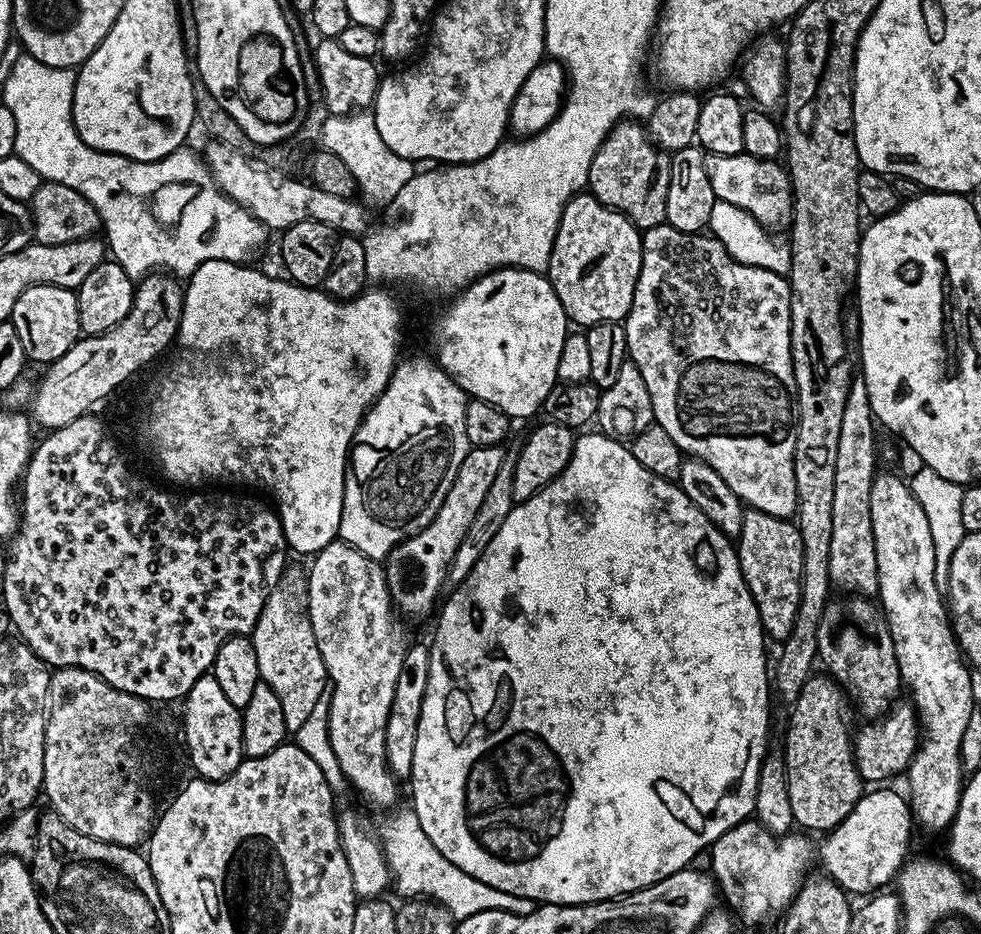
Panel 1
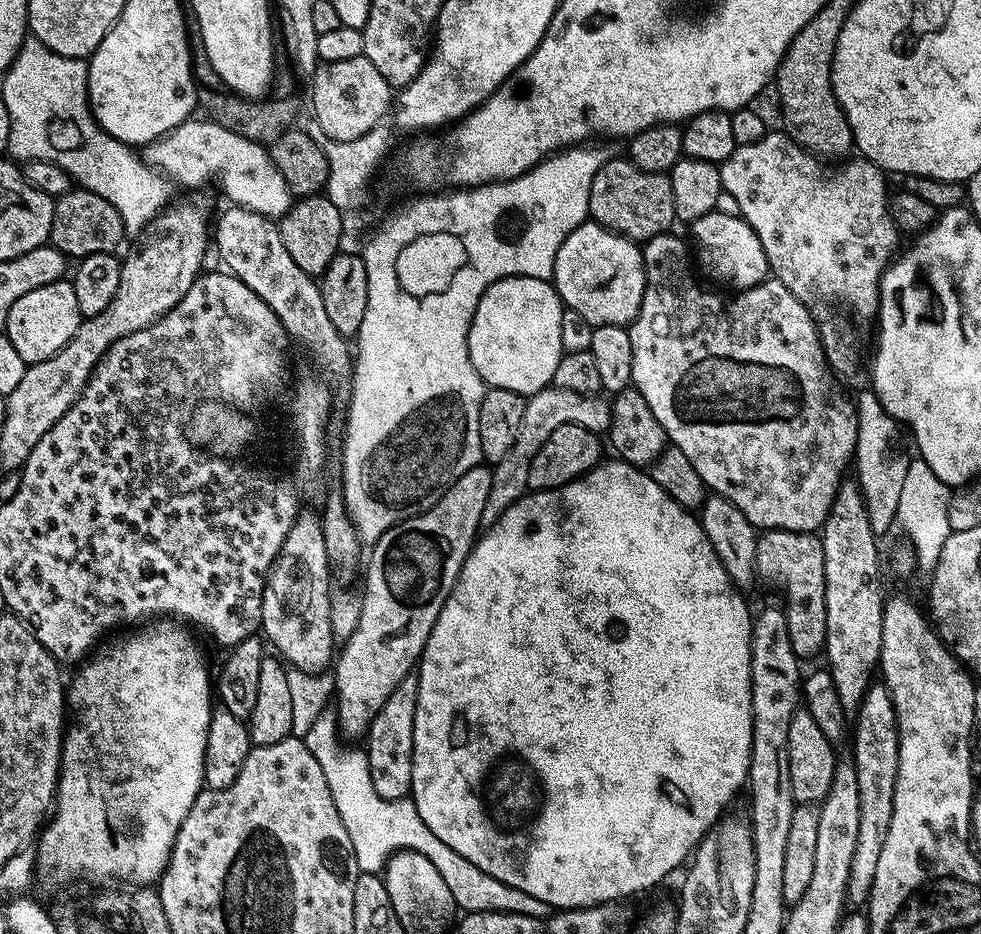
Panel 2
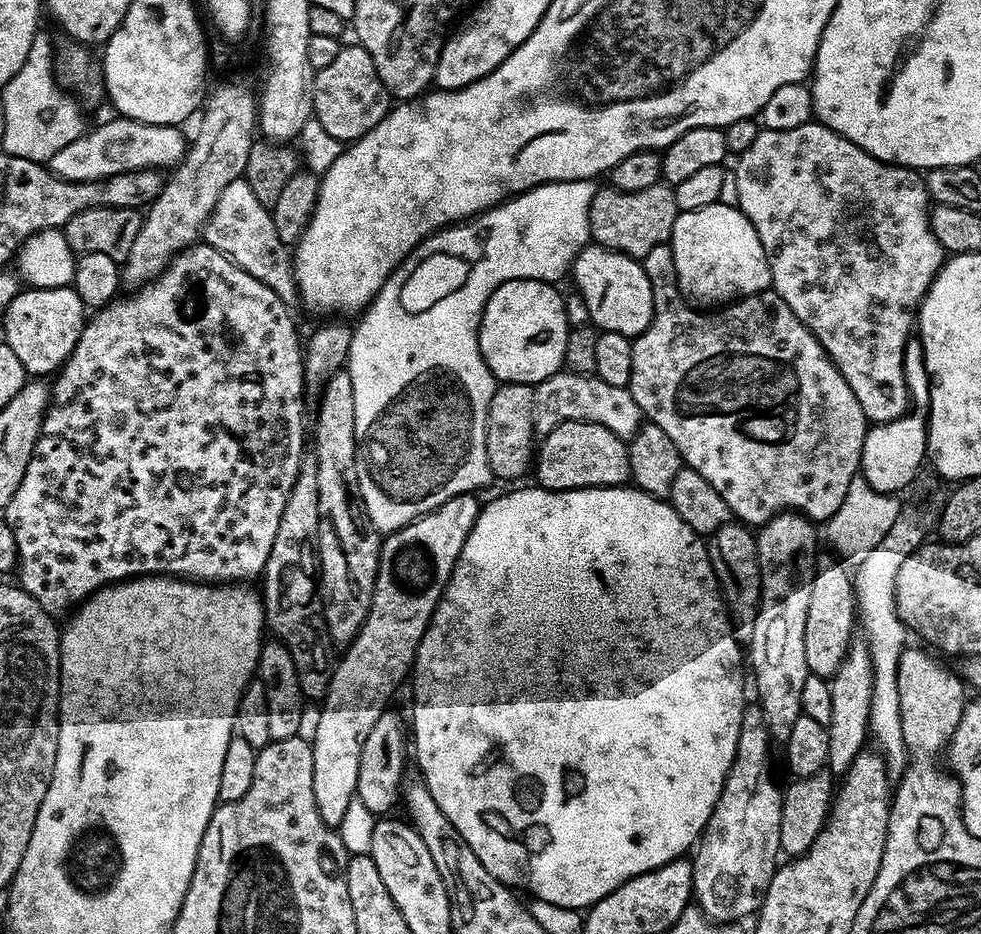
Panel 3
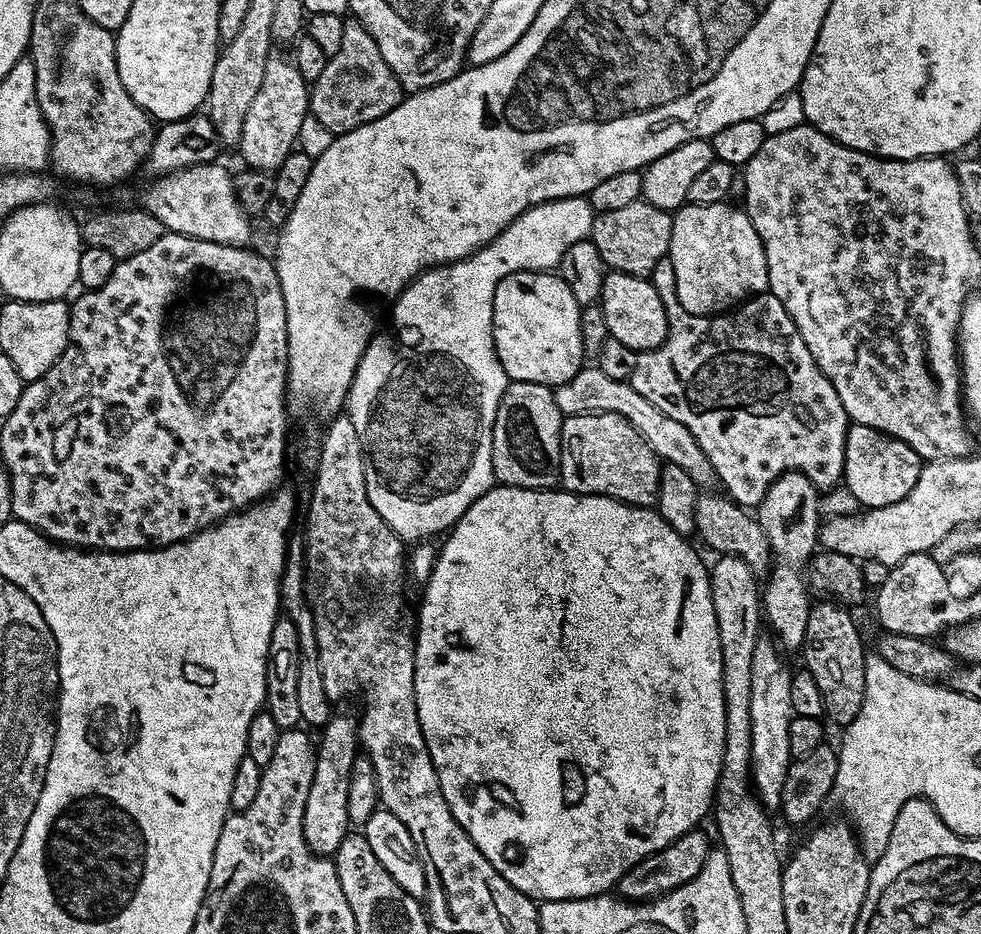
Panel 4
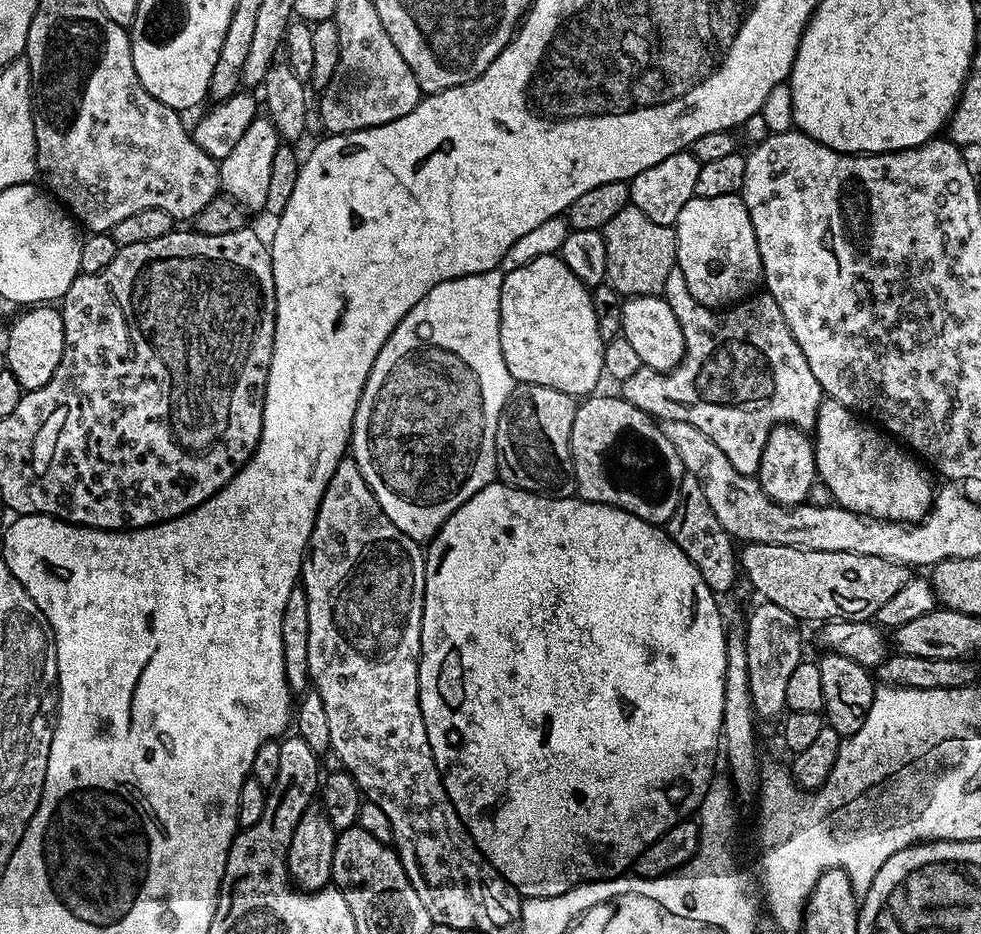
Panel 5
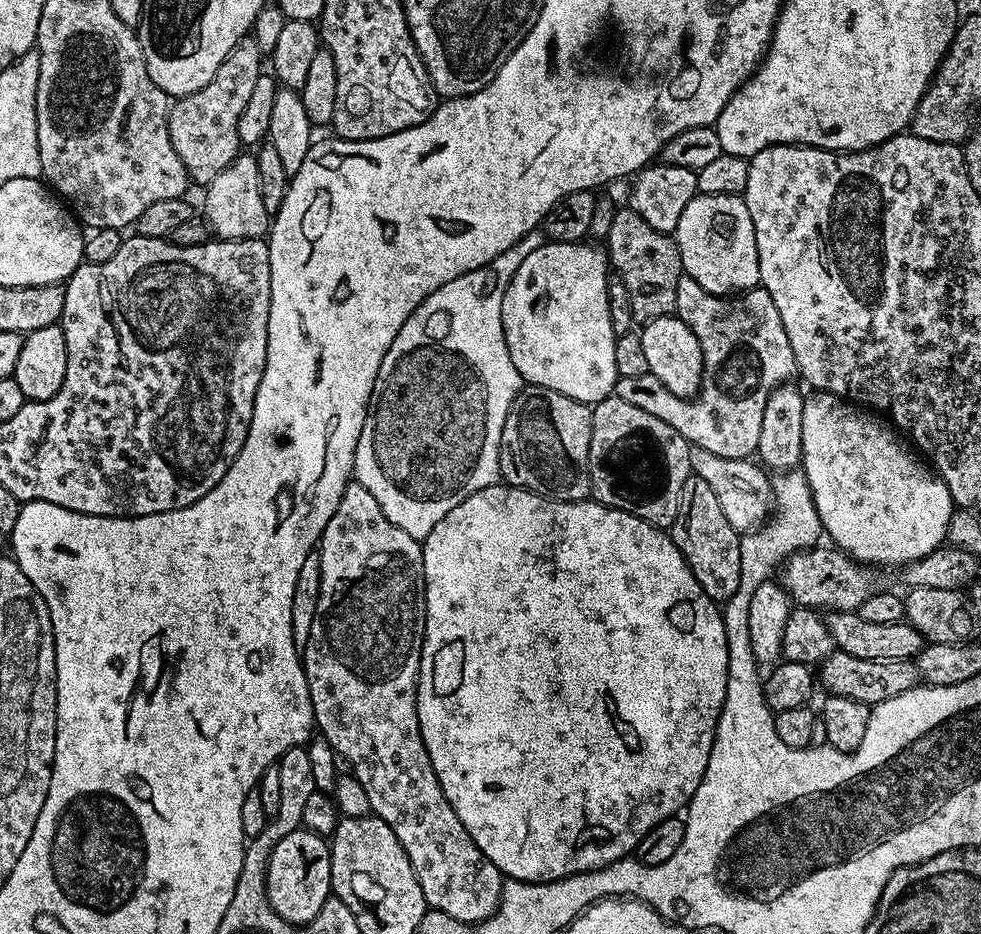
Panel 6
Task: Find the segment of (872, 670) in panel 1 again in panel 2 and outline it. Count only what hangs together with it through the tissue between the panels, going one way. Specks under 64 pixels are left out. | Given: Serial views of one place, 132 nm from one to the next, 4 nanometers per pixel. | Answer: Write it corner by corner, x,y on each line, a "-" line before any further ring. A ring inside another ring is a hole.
874,682
868,688
859,708
854,713
854,732
856,737
852,740
852,753
850,759
856,766
858,774
858,790
860,791
860,809
862,810
862,822
858,826
858,846
854,846
854,862
850,866
850,882
848,883
847,903
863,905
868,899
868,893
872,891
874,882
874,870
878,870
878,854
882,854
882,842
884,835
888,833
888,823
892,817
894,806
894,786
898,778
898,718
894,710
892,695
882,682

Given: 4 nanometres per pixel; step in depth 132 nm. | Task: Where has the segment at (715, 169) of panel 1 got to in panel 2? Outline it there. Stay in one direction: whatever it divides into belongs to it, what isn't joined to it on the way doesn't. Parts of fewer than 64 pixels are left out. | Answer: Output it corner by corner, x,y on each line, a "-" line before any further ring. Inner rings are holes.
768,130
765,131
762,138
758,138
758,142
739,145
730,153
728,159
719,165
719,170
724,191
732,195
734,202
738,202
740,215
752,227
754,234
758,234
758,242
762,242
762,250
766,250
768,267
775,280
782,282
782,286
786,286
786,290
790,290
790,294
794,294
794,298
812,302
815,296
821,296
822,299
829,300
832,304
845,304
858,319
868,320
871,316
873,319
880,310
880,278
884,275
884,270
888,267
890,261
897,255
896,236
898,237
898,229
895,222
890,218
890,210
888,209
890,187
888,188
887,182
884,181
886,179
884,169
863,158
852,159
845,159
837,167
841,167
837,172
827,172
824,169
827,167
811,152
807,152
802,146
798,146
798,142
790,139
787,132

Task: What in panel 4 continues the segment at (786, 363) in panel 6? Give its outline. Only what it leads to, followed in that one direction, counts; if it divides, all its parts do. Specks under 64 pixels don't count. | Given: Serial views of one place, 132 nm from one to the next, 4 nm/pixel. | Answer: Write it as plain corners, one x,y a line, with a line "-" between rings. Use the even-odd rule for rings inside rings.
665,258
662,262
658,262
658,266
654,266
650,279
654,290
658,290
658,298
662,298
664,303
664,309
668,315
668,333
657,348
651,348
650,351
637,355
634,374
630,382
634,386
634,390
638,390
638,394
642,394
642,398
646,398
646,402
654,402
654,406
658,406
658,410
662,410
664,416
674,418
674,422
682,422
682,426
686,426
690,430
690,434
694,434
698,446
702,446
706,458
710,458
710,466
714,466
717,481
721,485
724,483
725,490
723,489
723,491
730,499
741,508
755,509
762,502
768,487
784,472
804,473
804,476
810,478
810,482
817,490
829,490
837,487
844,474
846,434
850,421
842,406
842,398
838,398
838,390
834,390
830,378
826,378
826,374
822,374
822,370
818,370
818,366
814,362
806,342
802,342
802,334
798,334
786,306
782,306
782,302
778,302
776,296
761,294
748,297
735,308
722,312
718,316
695,316
682,310
682,302
678,302
678,290
674,282
674,266
671,260

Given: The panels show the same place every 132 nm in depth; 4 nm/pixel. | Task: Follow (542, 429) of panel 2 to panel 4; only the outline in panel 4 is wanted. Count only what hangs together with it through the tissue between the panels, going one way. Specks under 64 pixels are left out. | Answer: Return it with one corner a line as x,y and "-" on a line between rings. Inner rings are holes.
584,366
578,374
574,374
574,378
570,378
570,382
555,385
553,396
561,417
577,416
587,412
618,414
626,418
626,422
630,422
630,426
634,426
634,430
638,430
642,438
646,438
646,442
656,451
661,461
682,466
682,470
686,470
686,474
690,474
690,478
696,483
697,489
708,490
717,483
714,466
710,466
710,458
706,458
694,434
690,434
690,430
682,426
682,422
674,422
674,418
664,416
662,410
654,406
654,402
646,402
646,398
642,398
642,394
634,390
631,382
609,378
595,366

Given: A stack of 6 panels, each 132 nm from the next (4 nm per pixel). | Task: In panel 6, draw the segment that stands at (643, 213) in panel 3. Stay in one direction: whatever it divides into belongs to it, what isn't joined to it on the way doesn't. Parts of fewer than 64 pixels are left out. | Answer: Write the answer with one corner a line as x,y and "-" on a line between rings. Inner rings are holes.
631,206
617,207
614,223
610,226
610,234
606,238
606,255
615,275
620,276
622,282
626,282
626,294
630,294
632,319
637,325
643,326
654,318
675,313
678,278
684,275
684,267
676,241
669,233
654,230
654,226
650,226
650,222
646,222
646,218
642,218
642,214
638,214

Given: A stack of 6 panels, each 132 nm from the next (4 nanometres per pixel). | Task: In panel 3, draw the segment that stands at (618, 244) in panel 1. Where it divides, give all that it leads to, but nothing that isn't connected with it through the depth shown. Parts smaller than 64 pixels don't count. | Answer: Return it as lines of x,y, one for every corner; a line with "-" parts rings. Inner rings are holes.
589,242
576,255
570,269
575,291
586,302
588,319
600,332
613,332
629,338
642,335
652,321
654,294
650,290
650,278
646,278
643,263
635,256
627,256
600,244

